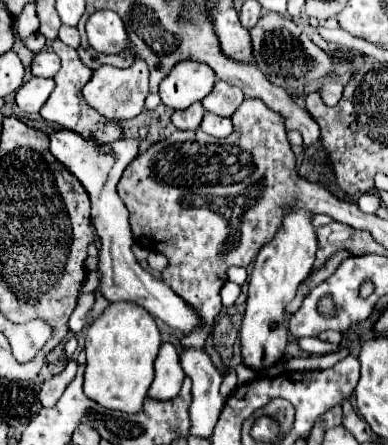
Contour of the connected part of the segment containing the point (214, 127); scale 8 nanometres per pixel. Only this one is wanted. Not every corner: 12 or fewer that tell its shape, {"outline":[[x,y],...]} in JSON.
{"outline":[[205,113],[201,129],[213,137],[233,133],[231,119]]}

